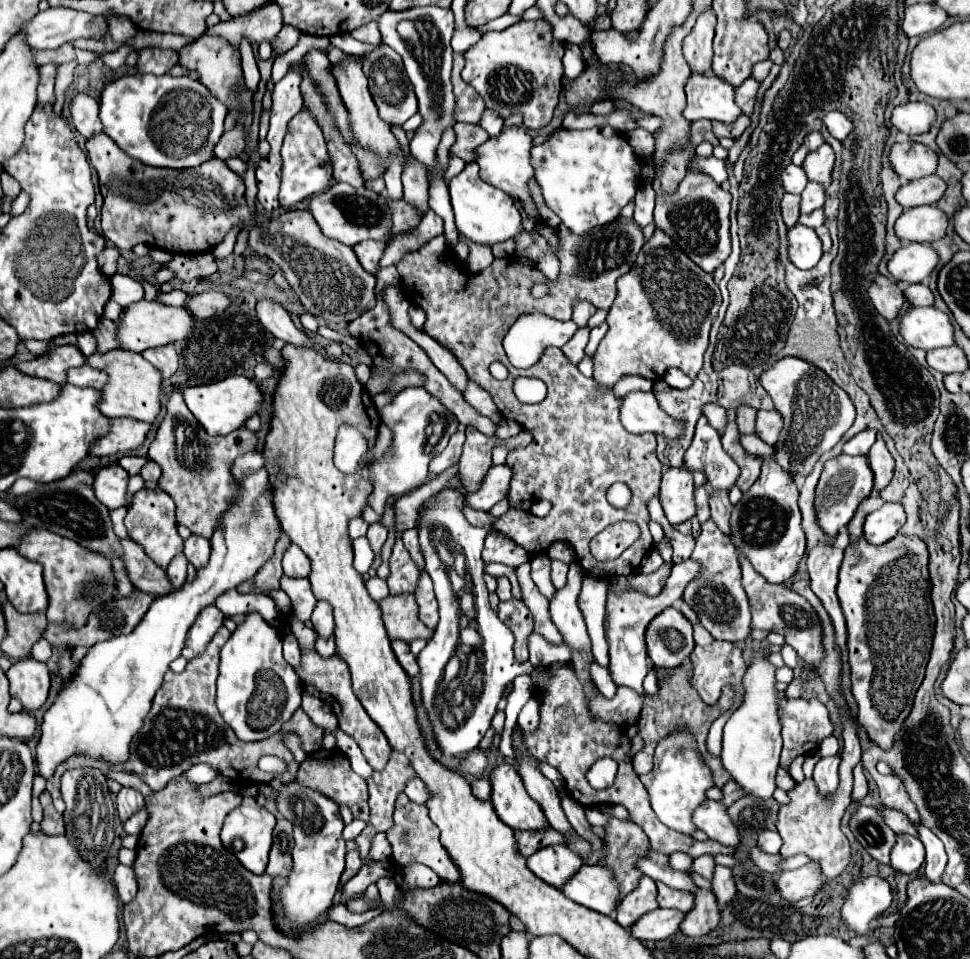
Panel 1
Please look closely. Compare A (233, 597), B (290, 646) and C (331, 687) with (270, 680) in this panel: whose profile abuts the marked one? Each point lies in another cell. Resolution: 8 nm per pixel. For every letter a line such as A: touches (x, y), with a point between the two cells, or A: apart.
A: touches (266, 621)
B: touches (283, 654)
C: touches (299, 679)

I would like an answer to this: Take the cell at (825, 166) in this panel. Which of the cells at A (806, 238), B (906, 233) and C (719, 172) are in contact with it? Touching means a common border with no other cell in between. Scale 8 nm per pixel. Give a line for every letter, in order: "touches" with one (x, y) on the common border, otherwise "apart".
A: apart
B: apart
C: apart

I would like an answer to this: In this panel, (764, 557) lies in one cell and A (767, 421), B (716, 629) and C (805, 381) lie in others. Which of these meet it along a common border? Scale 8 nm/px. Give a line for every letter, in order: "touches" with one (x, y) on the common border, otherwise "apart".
A: touches (763, 440)
B: touches (732, 541)
C: touches (781, 465)

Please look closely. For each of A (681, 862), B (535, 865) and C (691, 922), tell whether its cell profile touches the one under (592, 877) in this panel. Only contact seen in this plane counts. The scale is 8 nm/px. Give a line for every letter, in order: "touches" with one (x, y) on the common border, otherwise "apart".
A: apart
B: touches (573, 875)
C: apart

